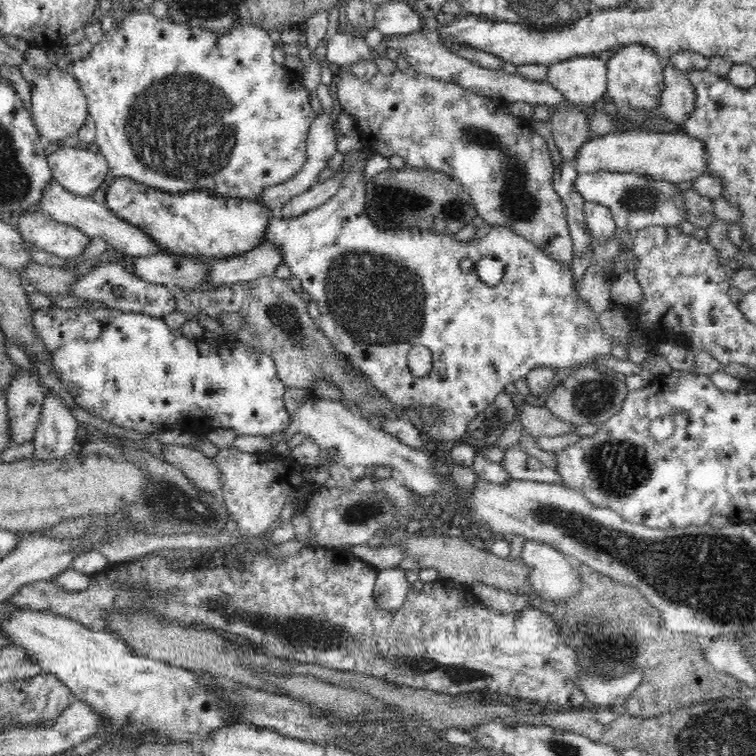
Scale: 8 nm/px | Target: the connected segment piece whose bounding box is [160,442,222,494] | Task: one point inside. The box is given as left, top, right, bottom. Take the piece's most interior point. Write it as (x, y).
(203, 472)

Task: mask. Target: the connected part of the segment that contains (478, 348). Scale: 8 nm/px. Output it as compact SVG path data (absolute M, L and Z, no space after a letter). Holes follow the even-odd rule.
M357 150L345 154L348 157L348 166L344 168L344 184L338 189L338 194L330 199L322 206L316 206L308 210L300 217L286 218L275 216L272 221L268 222L268 230L262 243L276 243L282 249L284 255L284 263L289 266L292 275L300 279L302 288L311 296L311 300L315 300L319 306L321 313L320 324L318 327L328 337L332 343L334 350L343 354L347 358L347 362L351 364L358 372L367 378L377 390L383 392L390 401L402 407L414 407L423 417L424 429L432 438L438 440L458 440L467 430L468 424L478 415L485 413L486 408L494 402L497 394L504 391L504 386L515 382L519 378L524 378L531 370L536 367L548 366L554 370L564 370L564 368L574 368L574 366L582 366L582 364L596 363L600 356L608 356L612 352L612 335L606 333L604 328L600 326L599 317L596 317L594 309L590 309L590 303L587 303L576 291L574 283L574 274L572 273L572 265L567 266L566 263L558 261L546 254L540 247L534 245L532 241L522 238L516 231L506 228L505 226L492 225L490 231L480 239L470 239L461 242L456 240L454 235L448 235L448 231L438 233L436 231L422 230L418 227L404 230L382 229L368 217L366 204L365 187L367 182L364 179L365 166L368 157L361 154ZM484 257L496 258L504 263L504 277L502 282L496 287L490 287L484 284L478 277L476 264ZM462 260L470 260L473 266L470 272L462 272L460 262ZM421 344L430 349L432 355L432 368L430 372L423 377L417 377L412 374L408 366L408 354L412 346Z

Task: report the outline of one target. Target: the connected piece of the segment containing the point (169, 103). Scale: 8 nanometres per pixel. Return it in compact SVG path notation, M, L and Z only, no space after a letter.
M148 10L135 11L123 18L123 22L119 25L114 25L109 31L103 33L103 37L99 43L96 43L92 50L88 53L88 56L82 60L74 61L70 71L76 80L79 82L83 93L87 98L87 107L89 108L89 114L95 121L96 136L95 143L100 147L99 152L107 159L109 169L112 171L114 177L126 177L130 178L134 182L139 182L146 186L151 186L152 188L157 188L162 190L164 193L169 194L181 194L188 193L196 190L208 190L210 193L222 197L229 198L244 198L244 199L255 199L260 197L266 187L275 186L285 182L295 176L304 167L307 160L307 141L309 136L309 128L311 127L312 121L315 119L316 114L310 105L310 91L304 86L300 76L294 74L285 66L280 66L276 64L273 59L273 50L275 49L275 41L272 40L268 31L260 28L258 25L248 25L248 26L238 26L236 30L230 30L228 34L221 34L216 36L214 32L206 32L206 30L200 30L200 28L190 28L186 25L181 25L180 23L172 21L168 16L163 18L158 18L154 14L150 13Z

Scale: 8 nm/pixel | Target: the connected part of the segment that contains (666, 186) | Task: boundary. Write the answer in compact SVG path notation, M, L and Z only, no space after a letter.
M600 170L594 174L578 175L574 186L585 202L598 202L606 206L618 229L636 232L647 226L677 227L688 222L686 204L676 183L655 180L642 174Z

